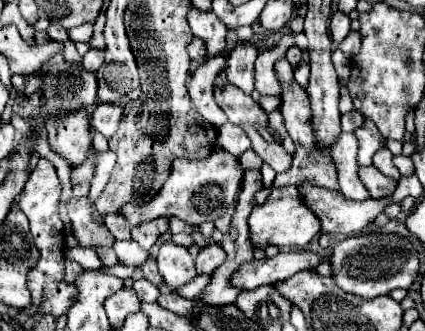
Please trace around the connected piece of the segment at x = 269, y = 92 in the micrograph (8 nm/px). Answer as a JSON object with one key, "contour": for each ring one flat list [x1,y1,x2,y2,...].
{"contour":[[291,35,281,37,275,48,264,50,256,58,256,90,262,96,280,96,280,84,274,72,274,62,282,58,288,48,294,45,294,38]]}

